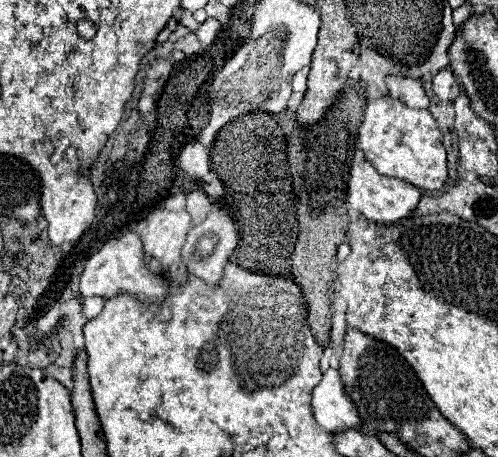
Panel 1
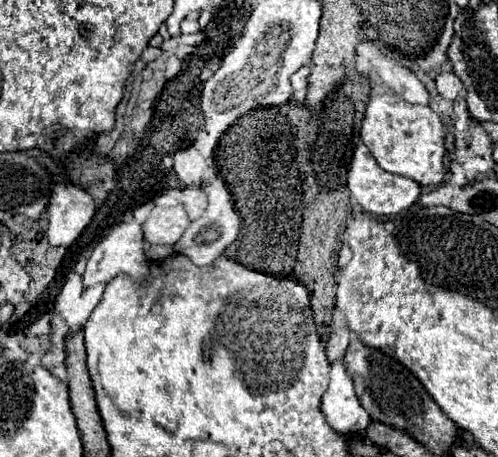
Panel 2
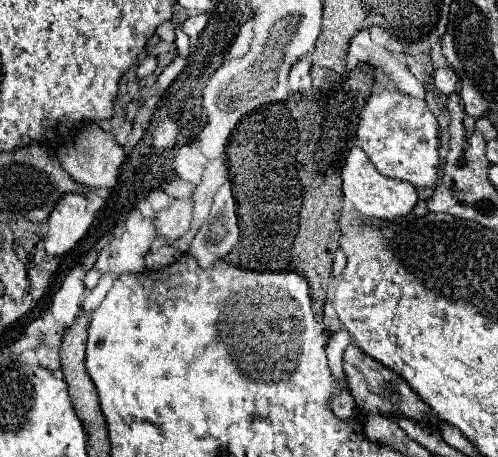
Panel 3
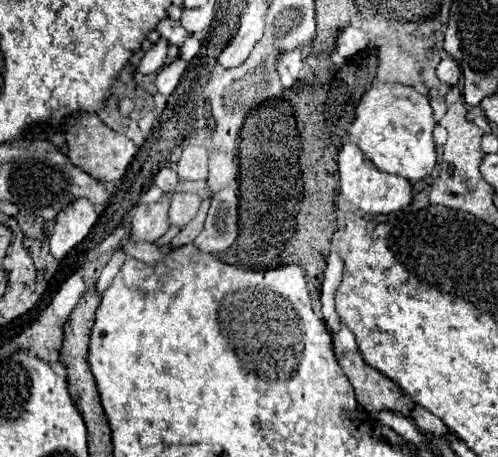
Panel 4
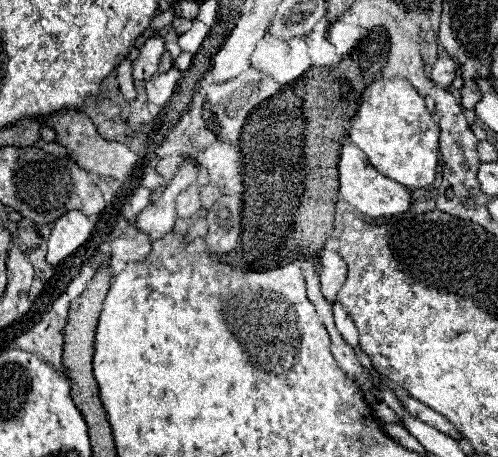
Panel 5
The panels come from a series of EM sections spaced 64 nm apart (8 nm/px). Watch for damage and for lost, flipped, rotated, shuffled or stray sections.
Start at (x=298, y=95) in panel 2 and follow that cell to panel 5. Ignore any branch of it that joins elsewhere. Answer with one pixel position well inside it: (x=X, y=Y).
(x=284, y=61)

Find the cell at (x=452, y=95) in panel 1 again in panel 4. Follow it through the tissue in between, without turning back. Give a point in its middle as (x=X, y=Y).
(x=448, y=72)

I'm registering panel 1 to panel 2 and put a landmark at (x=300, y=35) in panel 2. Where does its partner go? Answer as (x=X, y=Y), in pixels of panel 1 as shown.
(x=301, y=32)

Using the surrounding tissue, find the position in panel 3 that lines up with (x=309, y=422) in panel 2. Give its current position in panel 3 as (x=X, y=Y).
(x=306, y=416)

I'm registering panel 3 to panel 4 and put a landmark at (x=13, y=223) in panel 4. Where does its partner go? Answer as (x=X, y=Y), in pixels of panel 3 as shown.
(x=7, y=226)

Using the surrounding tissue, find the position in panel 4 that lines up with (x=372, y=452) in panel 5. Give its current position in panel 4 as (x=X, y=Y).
(x=374, y=456)

